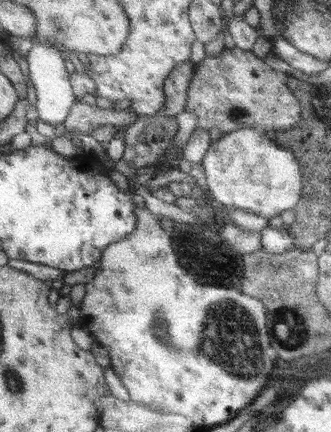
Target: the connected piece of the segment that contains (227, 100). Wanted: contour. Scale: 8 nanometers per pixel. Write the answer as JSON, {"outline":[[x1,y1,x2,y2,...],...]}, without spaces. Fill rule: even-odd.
{"outline":[[225,48,216,56,207,56,205,60,195,64,194,74,187,91,187,109,196,115,196,129,209,130,212,127,221,129,223,133,234,132,236,129,249,128,263,131,289,131,301,119,299,100,287,88,283,75,273,70,263,59,255,56,251,50]]}

